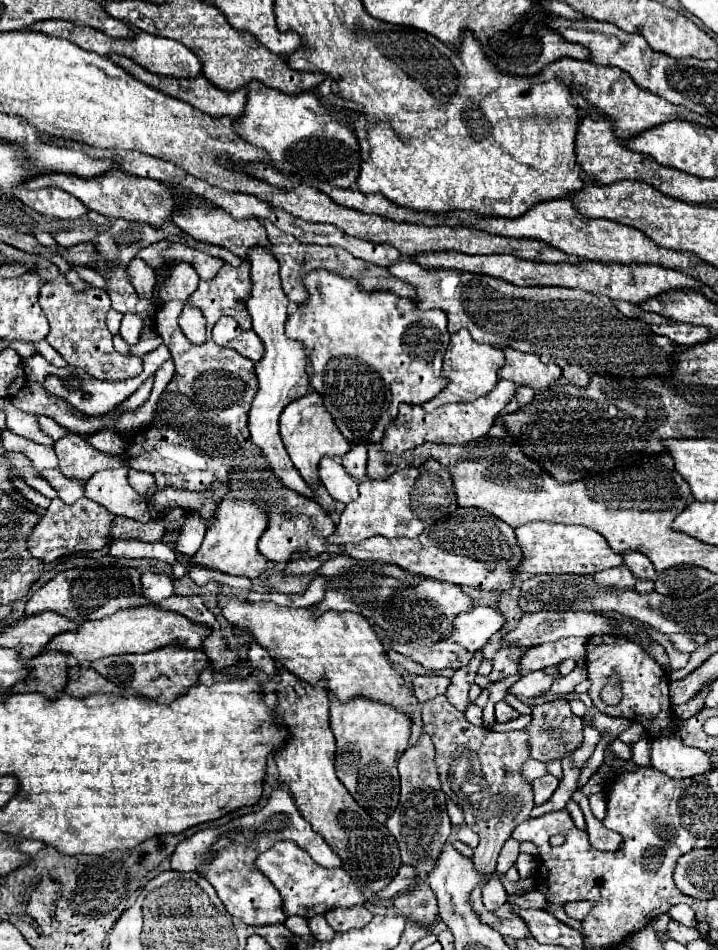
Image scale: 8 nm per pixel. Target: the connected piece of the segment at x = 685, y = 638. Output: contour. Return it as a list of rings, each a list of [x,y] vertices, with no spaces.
[[[671,634],[669,638],[671,638],[673,646],[681,652],[695,652],[695,648],[697,648],[697,642],[693,640],[691,634]]]

